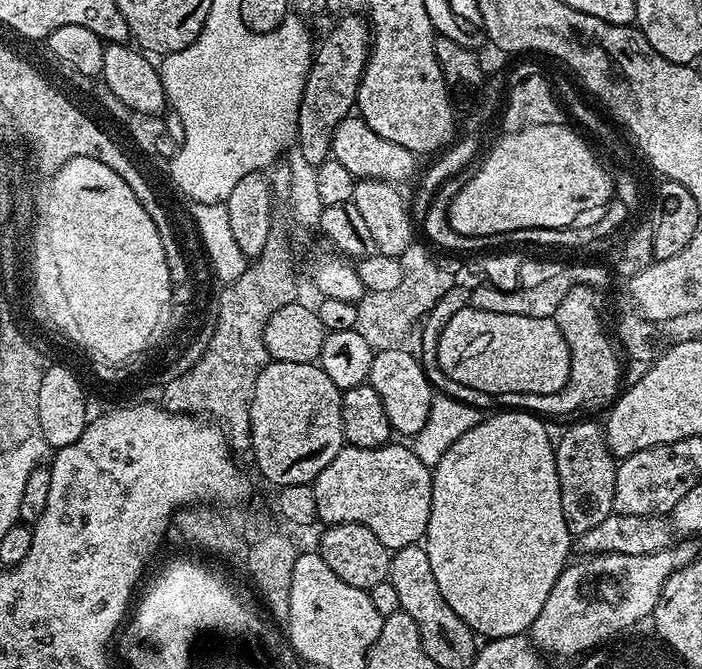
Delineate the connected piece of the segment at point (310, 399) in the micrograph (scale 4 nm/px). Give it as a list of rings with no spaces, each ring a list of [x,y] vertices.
[[[272,360],[264,367],[262,374],[258,374],[258,382],[254,382],[252,401],[250,402],[250,434],[252,435],[250,455],[256,459],[256,468],[270,483],[276,484],[277,489],[295,484],[311,485],[312,481],[318,478],[318,474],[322,474],[322,470],[326,470],[326,466],[330,466],[330,462],[334,462],[334,454],[338,454],[346,447],[344,427],[342,426],[342,390],[338,386],[334,386],[334,382],[330,382],[330,378],[326,378],[326,374],[320,369],[319,363]]]

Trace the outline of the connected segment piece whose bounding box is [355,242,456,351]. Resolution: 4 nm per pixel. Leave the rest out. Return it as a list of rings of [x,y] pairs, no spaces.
[[[414,242],[398,258],[402,278],[398,286],[388,292],[368,292],[356,304],[358,322],[355,330],[365,334],[375,351],[404,348],[411,332],[434,306],[440,295],[456,284],[456,278],[430,256],[425,246]]]

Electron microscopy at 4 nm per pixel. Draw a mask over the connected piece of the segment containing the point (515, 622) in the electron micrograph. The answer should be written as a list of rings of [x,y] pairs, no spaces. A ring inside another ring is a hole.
[[[501,410],[497,416],[481,419],[474,430],[466,430],[446,454],[432,468],[432,497],[430,498],[430,522],[428,531],[422,541],[426,554],[430,558],[430,566],[434,569],[434,578],[438,581],[438,590],[442,590],[442,598],[450,602],[454,614],[468,623],[473,632],[484,638],[497,636],[515,636],[518,630],[528,630],[532,620],[538,618],[536,600],[550,598],[550,590],[554,590],[554,582],[558,573],[569,563],[569,556],[564,555],[564,548],[571,549],[574,537],[566,528],[562,516],[562,503],[559,497],[559,478],[556,469],[556,450],[553,437],[548,437],[548,428],[539,415],[527,411]]]

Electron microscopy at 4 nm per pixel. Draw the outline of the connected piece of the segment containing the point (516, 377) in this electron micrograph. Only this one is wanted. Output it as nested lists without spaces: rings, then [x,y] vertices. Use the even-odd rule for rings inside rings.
[[[471,306],[458,310],[438,338],[438,366],[455,382],[468,386],[470,393],[485,392],[488,396],[501,398],[507,392],[530,395],[554,394],[562,391],[570,378],[570,350],[562,331],[555,325],[553,317],[530,318],[522,314],[498,314],[478,310]]]

